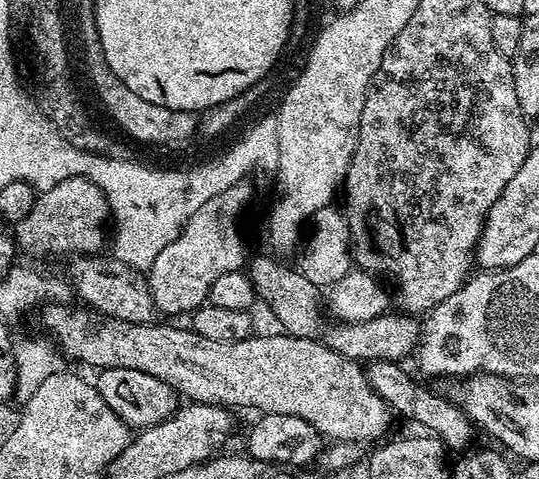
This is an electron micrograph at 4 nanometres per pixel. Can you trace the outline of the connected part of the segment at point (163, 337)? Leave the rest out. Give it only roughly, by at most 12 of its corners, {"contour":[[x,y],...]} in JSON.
{"contour":[[47,305],[68,360],[366,445],[392,407],[315,339]]}

